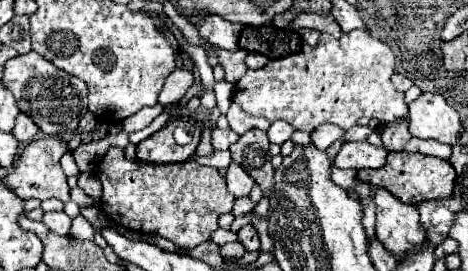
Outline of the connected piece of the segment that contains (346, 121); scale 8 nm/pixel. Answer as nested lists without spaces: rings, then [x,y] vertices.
[[[353,30],[341,34],[341,38],[333,38],[331,34],[321,34],[317,46],[303,44],[303,50],[279,60],[269,60],[259,70],[249,70],[245,76],[235,84],[233,102],[237,102],[245,112],[253,116],[263,116],[269,122],[285,120],[293,128],[303,132],[313,132],[317,126],[329,122],[337,124],[339,128],[347,130],[357,124],[359,118],[377,118],[379,122],[391,122],[397,118],[407,116],[407,104],[403,100],[403,92],[397,92],[391,84],[395,56],[391,48],[373,38],[367,30]]]

